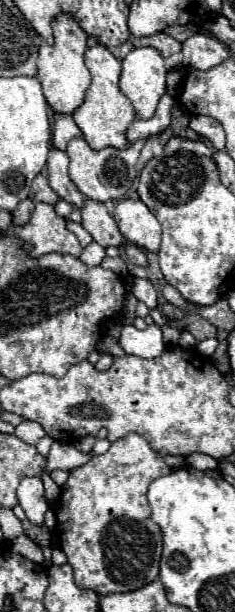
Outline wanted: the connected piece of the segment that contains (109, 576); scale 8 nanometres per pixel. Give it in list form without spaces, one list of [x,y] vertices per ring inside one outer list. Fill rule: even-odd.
[[[129,434],[111,448],[69,472],[61,498],[53,506],[57,516],[57,542],[73,566],[75,584],[97,594],[131,592],[159,576],[161,530],[151,520],[147,488],[171,468],[139,434]]]

